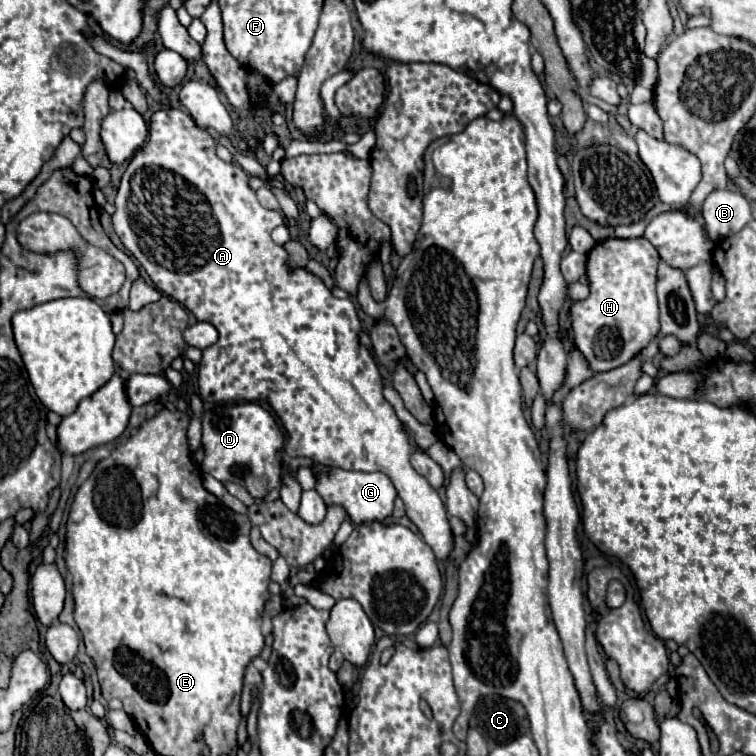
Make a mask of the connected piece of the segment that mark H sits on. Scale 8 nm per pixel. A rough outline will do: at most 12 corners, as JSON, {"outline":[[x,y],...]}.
{"outline":[[644,236],[588,252],[572,342],[592,372],[658,336],[658,262]]}

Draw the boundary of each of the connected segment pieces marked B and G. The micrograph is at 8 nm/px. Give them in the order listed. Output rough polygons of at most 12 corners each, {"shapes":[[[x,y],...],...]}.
{"shapes":[[[716,190],[702,218],[712,240],[740,232],[752,220],[742,194]],[[322,468],[316,492],[354,524],[384,520],[396,488],[384,472]]]}

